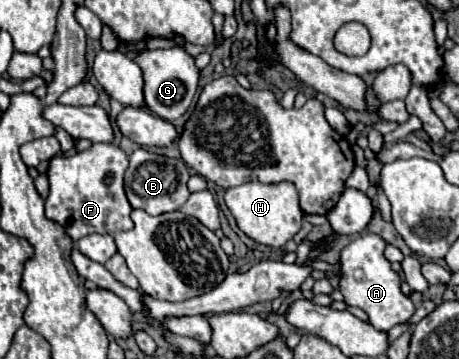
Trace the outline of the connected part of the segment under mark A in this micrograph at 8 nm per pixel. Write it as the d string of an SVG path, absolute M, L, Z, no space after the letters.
M376 233L358 235L352 243L348 243L340 251L338 259L342 271L338 289L344 295L344 301L348 305L360 307L376 329L388 331L398 323L410 321L410 317L414 315L414 303L400 291L400 275L390 267L390 261L384 257L386 245L388 243Z

